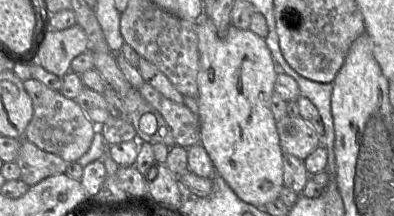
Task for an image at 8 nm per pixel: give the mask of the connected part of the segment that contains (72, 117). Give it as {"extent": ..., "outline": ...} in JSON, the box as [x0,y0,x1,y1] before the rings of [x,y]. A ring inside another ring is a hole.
{"extent":[23,79,96,162],"outline":[[[37,79],[23,81],[23,86],[32,100],[33,116],[24,139],[41,150],[55,154],[65,162],[76,162],[90,148],[96,125],[86,116],[73,99],[66,98],[60,91],[52,90]]]}

